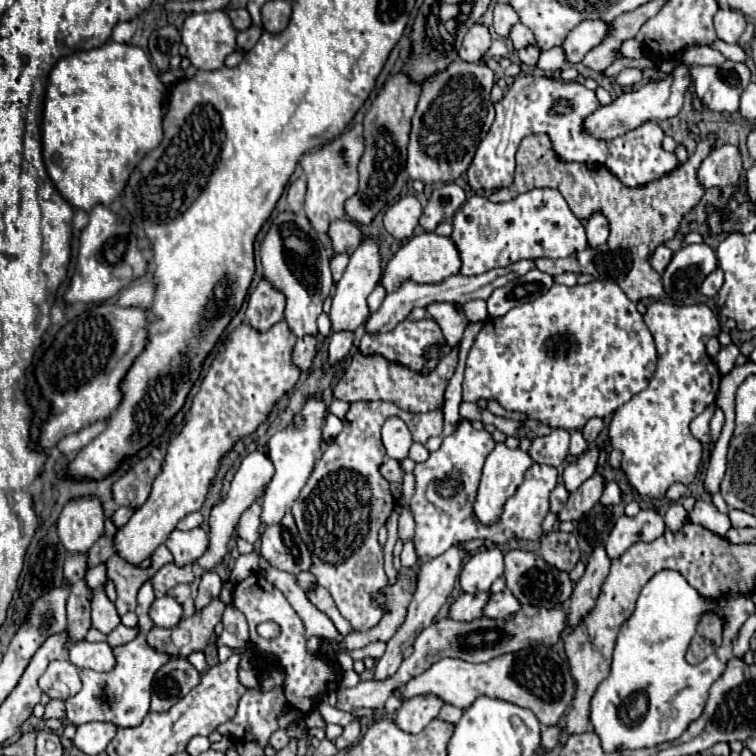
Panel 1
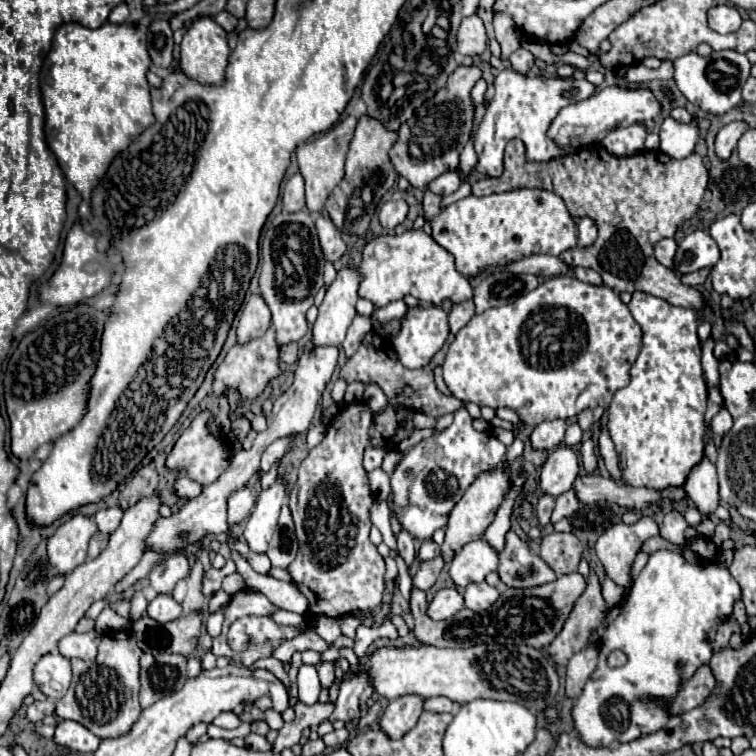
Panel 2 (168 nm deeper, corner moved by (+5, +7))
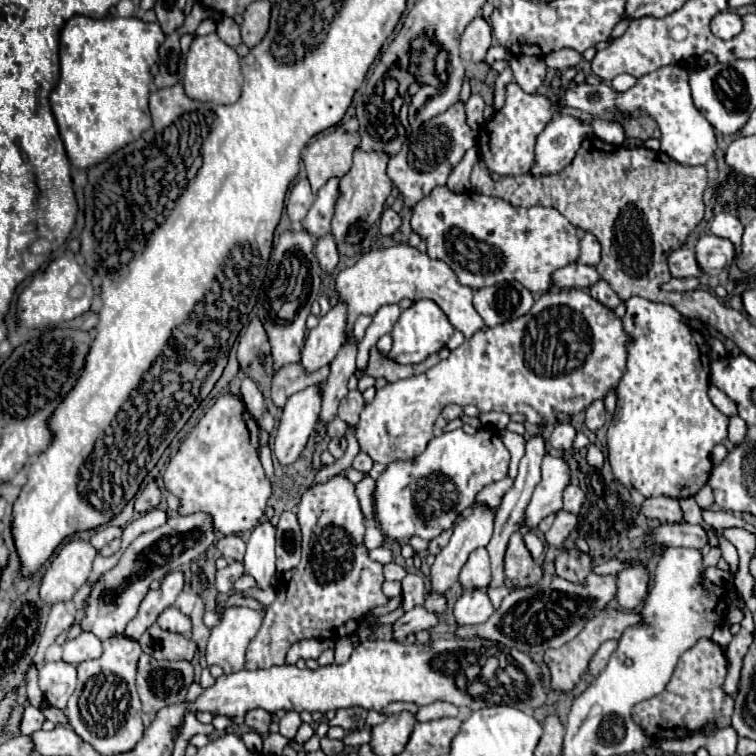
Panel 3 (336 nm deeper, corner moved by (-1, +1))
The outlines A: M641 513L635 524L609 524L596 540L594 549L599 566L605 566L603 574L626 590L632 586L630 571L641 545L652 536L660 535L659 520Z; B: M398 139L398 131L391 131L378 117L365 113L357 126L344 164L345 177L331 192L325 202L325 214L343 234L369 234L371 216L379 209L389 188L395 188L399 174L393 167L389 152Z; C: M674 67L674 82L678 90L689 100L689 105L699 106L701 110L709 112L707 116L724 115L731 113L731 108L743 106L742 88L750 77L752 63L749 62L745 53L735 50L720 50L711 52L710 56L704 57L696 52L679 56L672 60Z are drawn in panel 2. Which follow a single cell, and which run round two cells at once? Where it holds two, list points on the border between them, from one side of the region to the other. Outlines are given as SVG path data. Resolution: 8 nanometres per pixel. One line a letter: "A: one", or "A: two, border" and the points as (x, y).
A: one
B: one
C: one

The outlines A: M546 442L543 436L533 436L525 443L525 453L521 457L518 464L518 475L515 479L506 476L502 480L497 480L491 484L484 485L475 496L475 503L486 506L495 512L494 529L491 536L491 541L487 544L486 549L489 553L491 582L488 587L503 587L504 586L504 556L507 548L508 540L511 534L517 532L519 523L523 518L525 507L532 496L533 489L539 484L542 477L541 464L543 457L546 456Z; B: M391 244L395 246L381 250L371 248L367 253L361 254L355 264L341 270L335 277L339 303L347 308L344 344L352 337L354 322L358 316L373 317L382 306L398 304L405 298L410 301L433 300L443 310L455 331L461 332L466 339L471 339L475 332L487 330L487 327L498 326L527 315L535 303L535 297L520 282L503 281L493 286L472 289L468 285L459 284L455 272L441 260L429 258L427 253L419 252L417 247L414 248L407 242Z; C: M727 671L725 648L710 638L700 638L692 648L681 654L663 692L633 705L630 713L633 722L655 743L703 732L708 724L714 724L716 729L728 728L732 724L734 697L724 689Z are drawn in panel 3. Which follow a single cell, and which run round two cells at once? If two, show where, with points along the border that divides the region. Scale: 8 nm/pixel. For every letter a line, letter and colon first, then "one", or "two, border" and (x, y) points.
A: two, border (514, 479), (503, 496), (495, 512)
B: two, border (474, 289), (472, 305), (487, 326)
C: one

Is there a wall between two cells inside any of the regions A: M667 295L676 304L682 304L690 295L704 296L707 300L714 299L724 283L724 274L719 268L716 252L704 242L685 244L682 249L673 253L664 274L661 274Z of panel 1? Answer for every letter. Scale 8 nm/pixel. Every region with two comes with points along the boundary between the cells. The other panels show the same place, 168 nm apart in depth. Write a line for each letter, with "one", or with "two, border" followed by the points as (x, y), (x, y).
A: two, border (718, 268), (701, 283), (698, 290), (699, 294)

